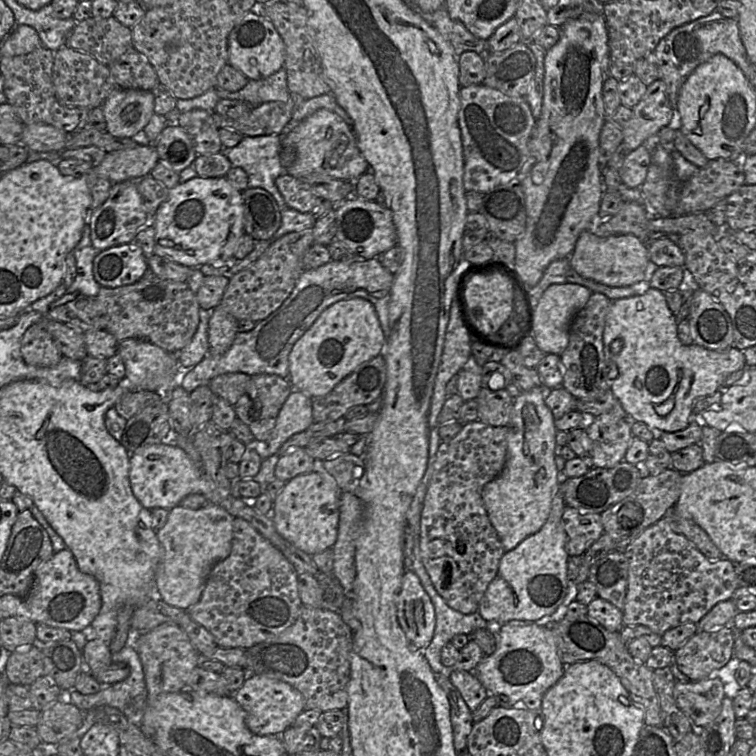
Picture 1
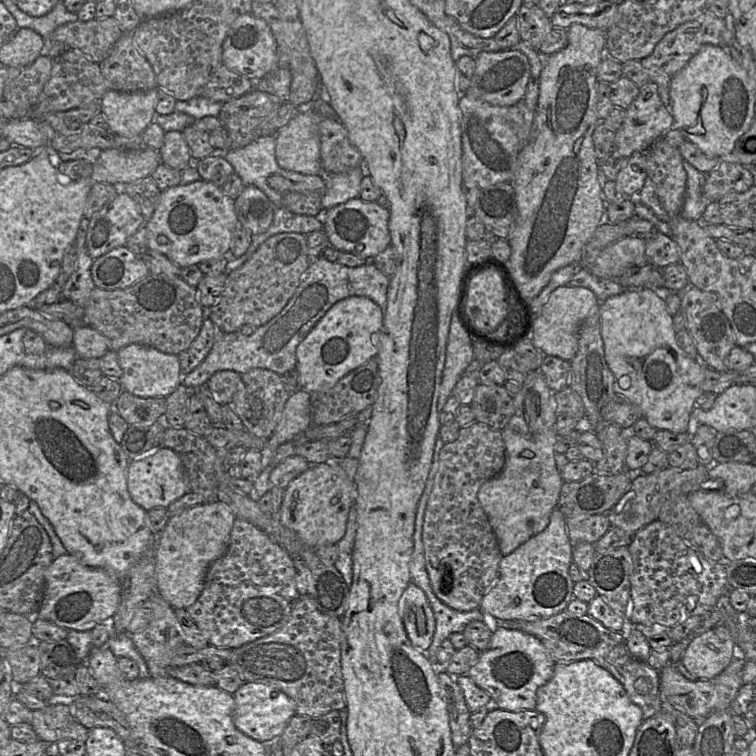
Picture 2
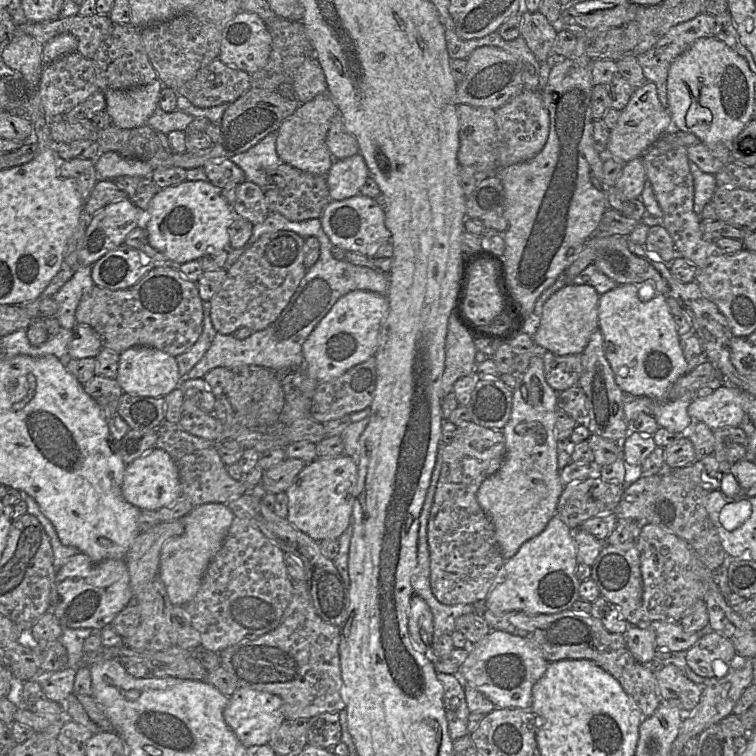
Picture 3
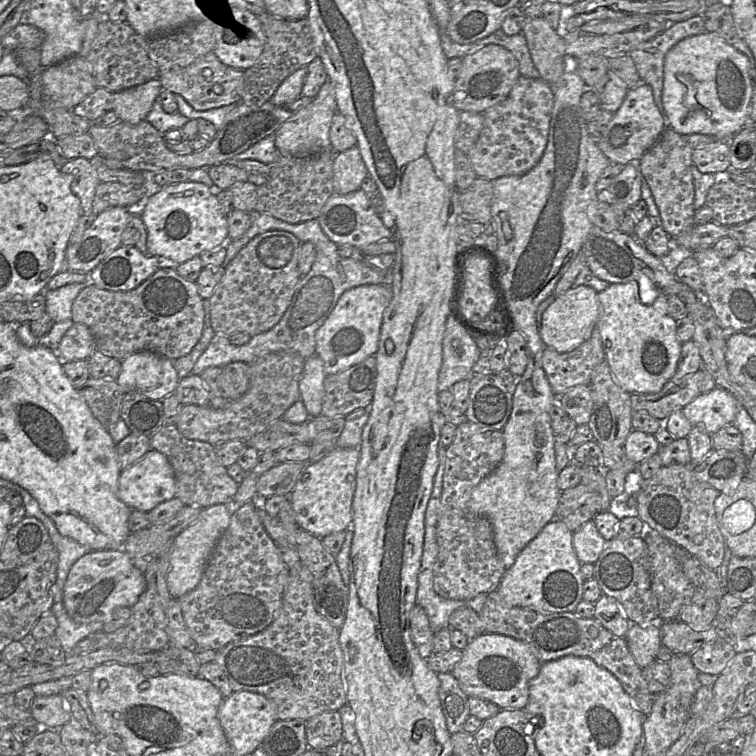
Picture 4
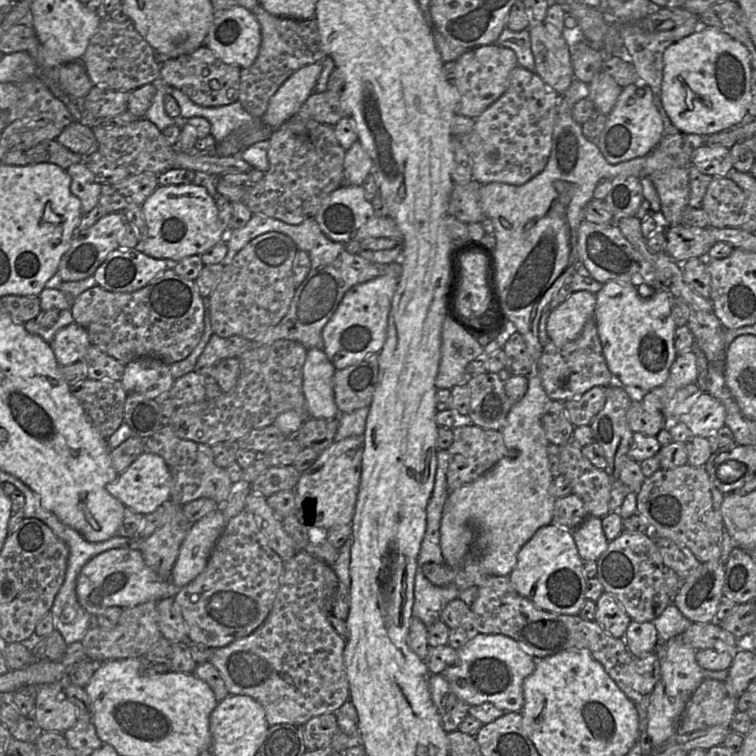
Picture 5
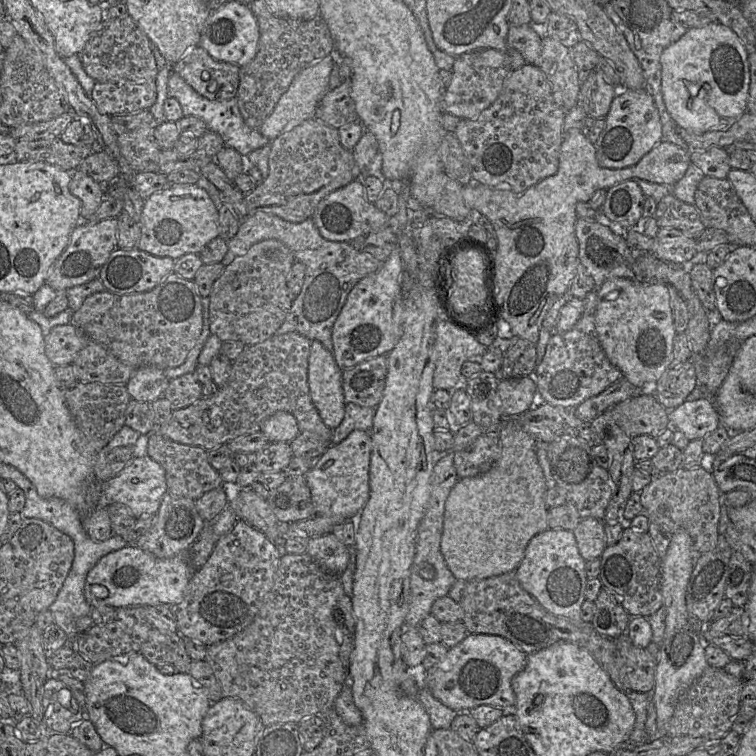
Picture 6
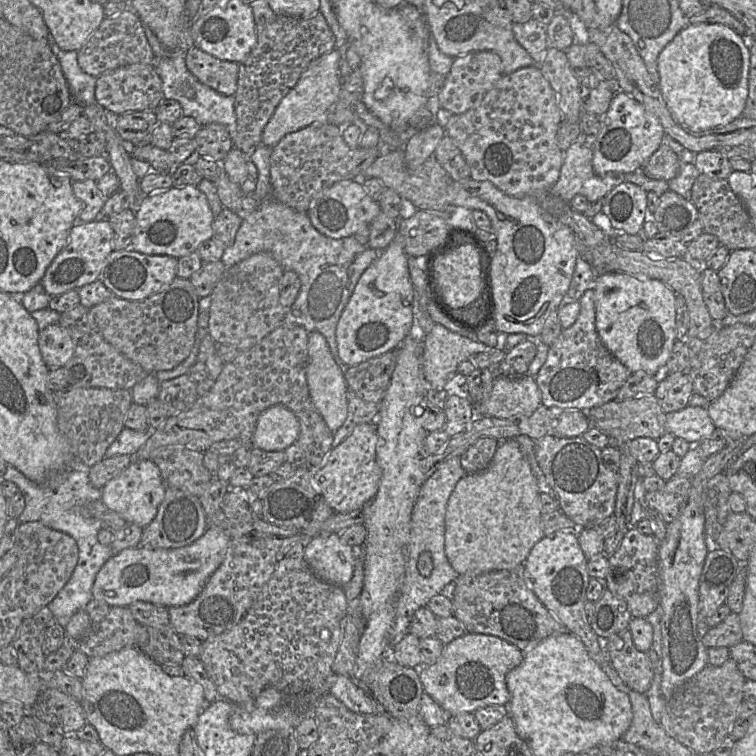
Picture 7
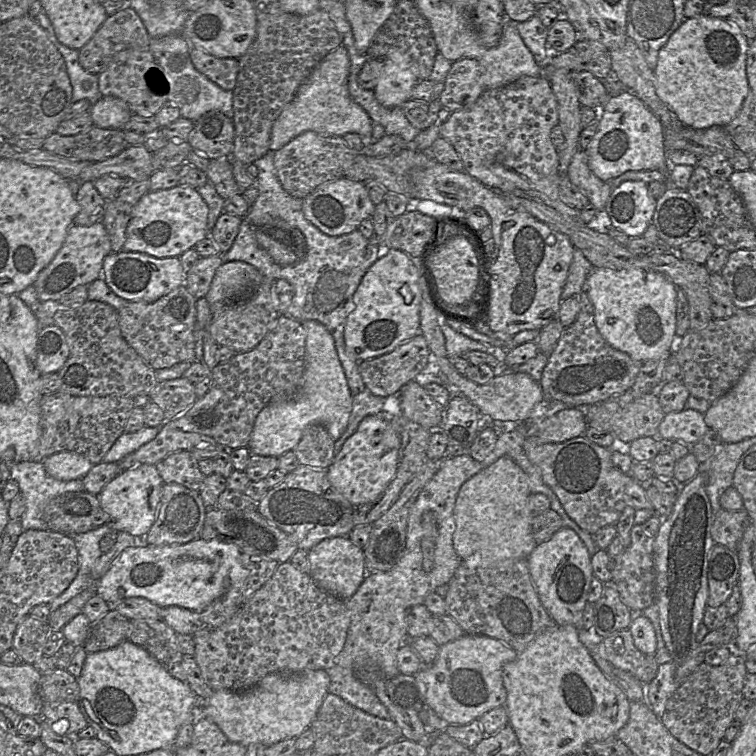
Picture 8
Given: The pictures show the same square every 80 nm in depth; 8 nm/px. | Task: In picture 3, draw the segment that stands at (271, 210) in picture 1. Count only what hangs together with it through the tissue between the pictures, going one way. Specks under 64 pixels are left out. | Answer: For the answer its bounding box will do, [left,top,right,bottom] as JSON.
[233,181,269,225]

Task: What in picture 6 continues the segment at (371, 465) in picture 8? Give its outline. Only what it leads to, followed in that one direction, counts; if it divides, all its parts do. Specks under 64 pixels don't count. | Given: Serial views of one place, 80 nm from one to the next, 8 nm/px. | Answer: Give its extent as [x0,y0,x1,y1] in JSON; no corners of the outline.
[305,429,371,518]

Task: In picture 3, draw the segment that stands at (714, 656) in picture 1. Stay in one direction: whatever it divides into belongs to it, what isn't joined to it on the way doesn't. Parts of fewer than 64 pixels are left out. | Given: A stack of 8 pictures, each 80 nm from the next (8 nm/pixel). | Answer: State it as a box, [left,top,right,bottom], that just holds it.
[685,631,735,677]

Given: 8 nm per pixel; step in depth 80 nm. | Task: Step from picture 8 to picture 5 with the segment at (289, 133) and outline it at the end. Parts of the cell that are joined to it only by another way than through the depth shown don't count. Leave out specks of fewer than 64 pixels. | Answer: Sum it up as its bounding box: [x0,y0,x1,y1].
[262,61,321,130]

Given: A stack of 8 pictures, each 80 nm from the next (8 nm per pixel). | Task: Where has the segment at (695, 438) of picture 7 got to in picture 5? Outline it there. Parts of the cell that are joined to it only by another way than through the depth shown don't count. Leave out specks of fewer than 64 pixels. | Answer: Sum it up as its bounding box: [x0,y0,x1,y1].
[678,392,725,437]

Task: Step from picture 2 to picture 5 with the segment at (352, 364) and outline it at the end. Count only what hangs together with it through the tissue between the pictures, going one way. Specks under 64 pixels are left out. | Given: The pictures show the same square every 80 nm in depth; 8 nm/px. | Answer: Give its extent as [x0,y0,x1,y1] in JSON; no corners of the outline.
[322,275,397,370]

